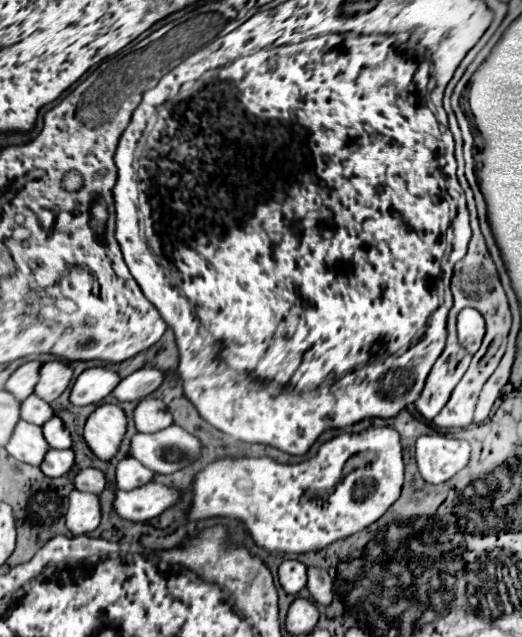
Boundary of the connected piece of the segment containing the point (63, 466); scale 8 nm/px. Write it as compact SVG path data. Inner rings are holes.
M50 450L40 468L46 476L58 478L58 476L64 476L72 466L74 466L74 452L72 450Z

